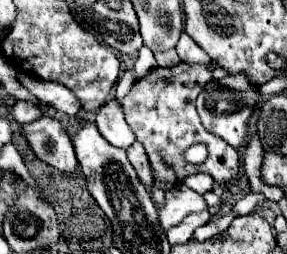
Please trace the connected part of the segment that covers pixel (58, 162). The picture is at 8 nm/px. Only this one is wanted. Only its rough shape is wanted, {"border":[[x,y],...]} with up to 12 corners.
{"border":[[52,116],[22,126],[34,154],[72,172],[72,140]]}

